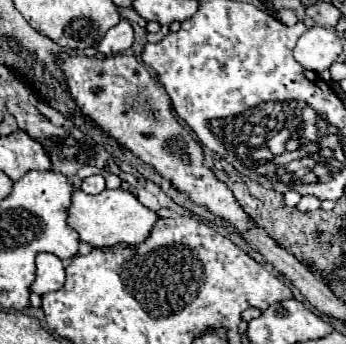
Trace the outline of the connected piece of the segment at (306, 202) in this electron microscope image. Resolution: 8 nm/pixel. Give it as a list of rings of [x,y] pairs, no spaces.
[[[305,195],[305,197],[301,197],[301,201],[297,203],[297,209],[299,209],[299,211],[305,211],[305,213],[317,211],[319,207],[321,207],[321,201],[319,201],[317,197],[313,197],[313,195]]]

